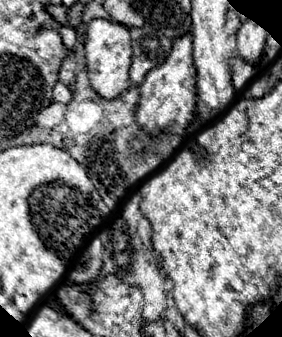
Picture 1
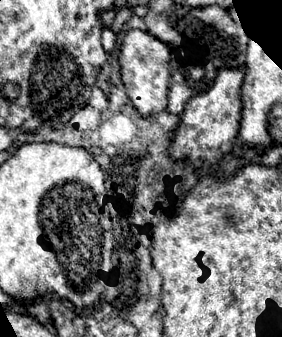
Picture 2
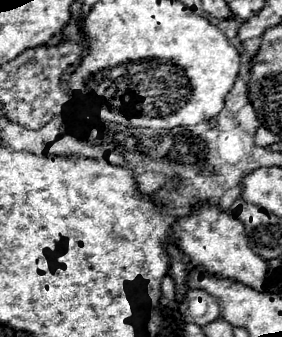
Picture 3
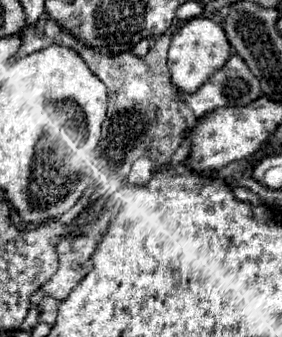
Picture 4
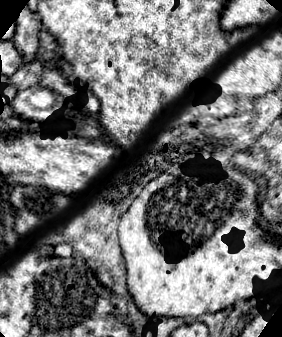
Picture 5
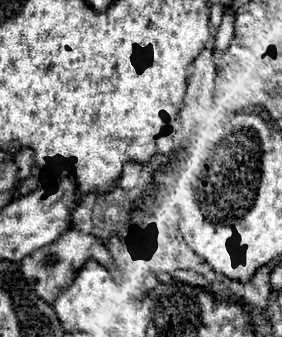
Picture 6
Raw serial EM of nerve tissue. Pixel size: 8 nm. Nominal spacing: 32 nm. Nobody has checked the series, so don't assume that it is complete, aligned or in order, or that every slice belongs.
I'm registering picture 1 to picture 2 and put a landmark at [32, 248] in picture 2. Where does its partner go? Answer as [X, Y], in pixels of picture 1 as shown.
[34, 255]

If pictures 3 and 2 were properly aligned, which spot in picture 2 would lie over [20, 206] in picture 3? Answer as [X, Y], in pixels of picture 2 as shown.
[217, 316]

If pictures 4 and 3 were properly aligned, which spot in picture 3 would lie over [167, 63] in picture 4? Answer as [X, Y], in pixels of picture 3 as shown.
[264, 167]

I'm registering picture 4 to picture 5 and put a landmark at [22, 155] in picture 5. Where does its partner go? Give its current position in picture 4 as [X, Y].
[264, 124]

